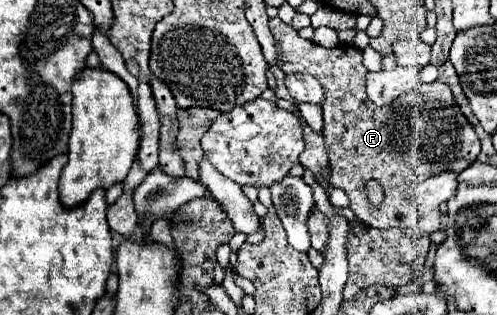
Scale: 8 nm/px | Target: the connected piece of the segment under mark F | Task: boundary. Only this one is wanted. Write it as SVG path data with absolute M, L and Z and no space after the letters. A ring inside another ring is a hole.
M269 19L269 27L277 43L283 47L283 63L279 63L279 67L285 73L309 73L317 77L325 91L325 101L321 107L325 117L323 137L331 169L329 183L347 191L351 209L363 223L377 229L403 227L403 219L411 213L405 199L405 191L411 185L411 175L413 183L421 183L427 177L445 171L461 173L477 159L481 143L463 113L459 119L441 117L443 113L451 115L451 109L455 109L453 105L427 105L419 99L399 97L393 103L379 107L369 101L365 93L367 69L363 67L361 49L355 45L325 49L313 41L301 39L297 29L281 19ZM369 179L377 179L385 191L385 199L377 209L367 207L365 183Z

